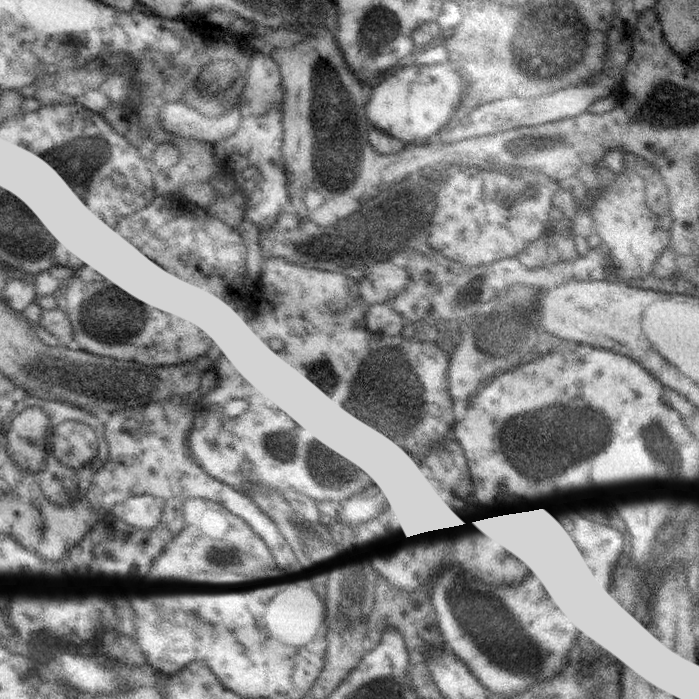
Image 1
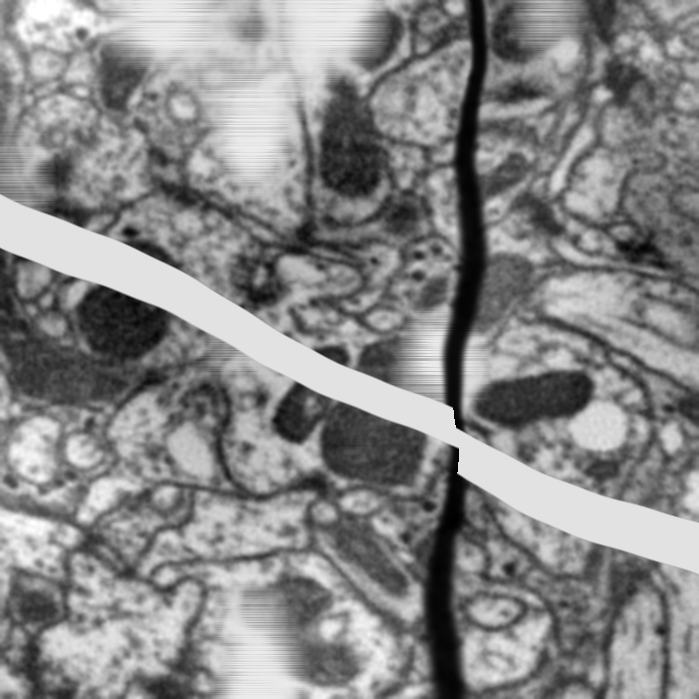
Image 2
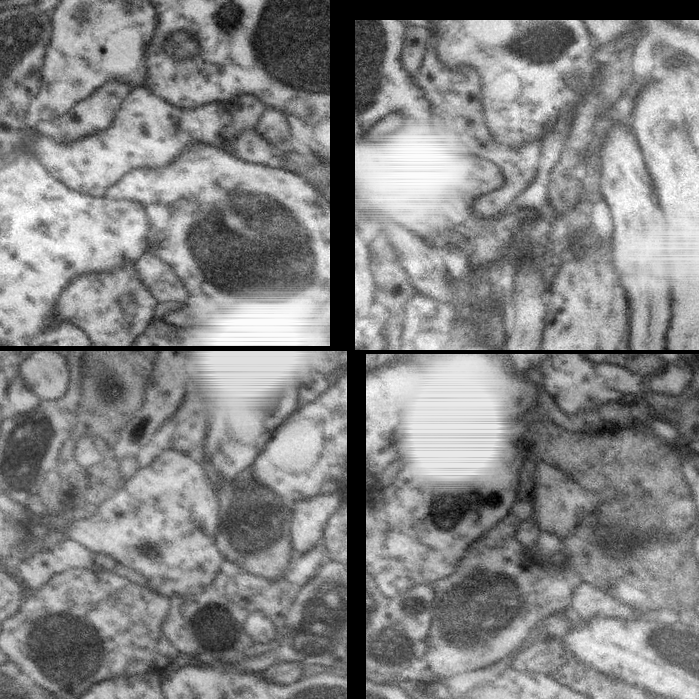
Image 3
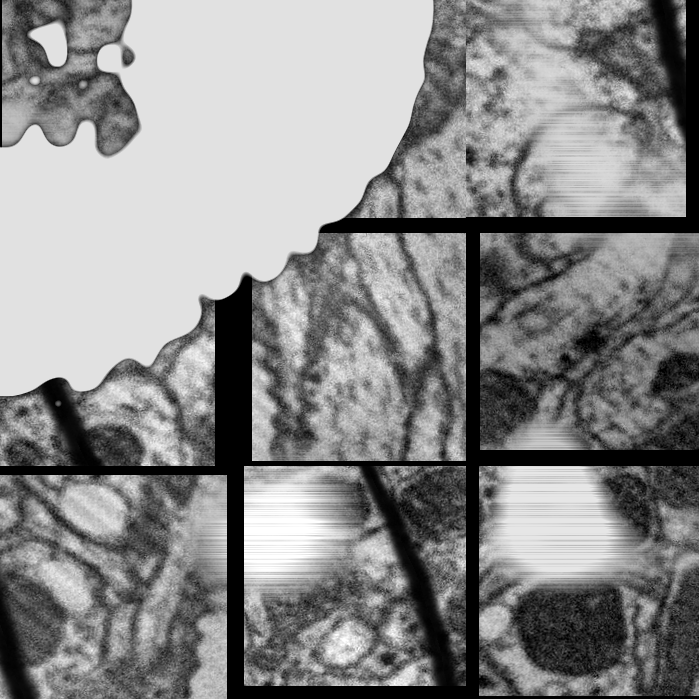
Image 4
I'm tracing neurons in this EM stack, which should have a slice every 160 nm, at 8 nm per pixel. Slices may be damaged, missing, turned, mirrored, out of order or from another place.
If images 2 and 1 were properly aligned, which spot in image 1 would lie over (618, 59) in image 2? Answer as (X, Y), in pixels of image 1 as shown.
(640, 81)

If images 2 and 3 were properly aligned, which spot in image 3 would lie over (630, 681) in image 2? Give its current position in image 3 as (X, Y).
(633, 285)

